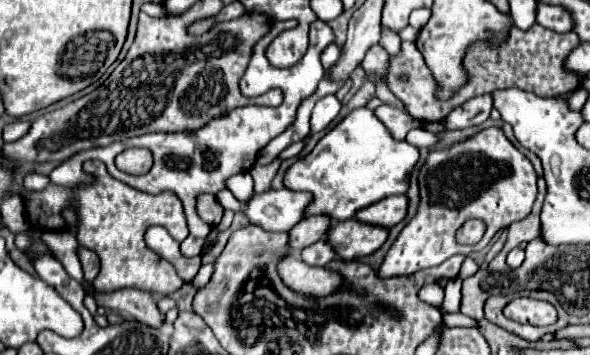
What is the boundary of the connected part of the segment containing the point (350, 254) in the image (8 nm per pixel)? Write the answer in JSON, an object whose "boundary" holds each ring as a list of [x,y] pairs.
{"boundary":[[[350,218],[336,222],[328,232],[328,242],[334,246],[336,256],[342,260],[360,260],[376,252],[388,238],[388,228],[372,226]]]}

